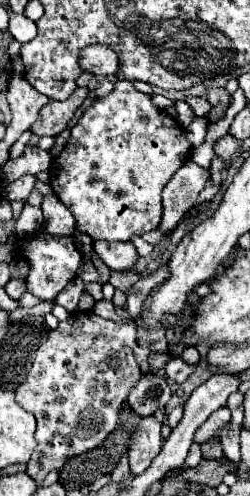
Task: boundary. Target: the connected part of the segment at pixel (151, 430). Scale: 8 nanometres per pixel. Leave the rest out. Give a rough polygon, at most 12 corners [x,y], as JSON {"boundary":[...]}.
{"boundary":[[143,417],[131,435],[129,467],[143,473],[161,449],[161,423]]}

